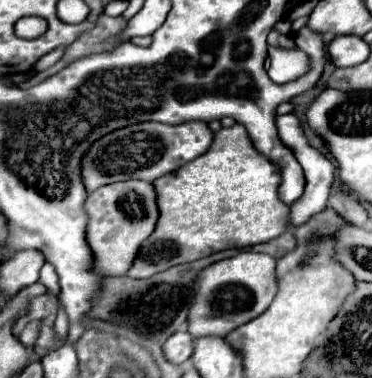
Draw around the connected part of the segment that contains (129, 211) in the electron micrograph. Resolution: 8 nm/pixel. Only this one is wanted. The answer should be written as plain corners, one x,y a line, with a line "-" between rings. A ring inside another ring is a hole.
136,179
104,185
88,195
86,211
90,215
88,243
96,257
96,271
104,277
126,275
138,255
140,245
152,235
158,221
154,185

